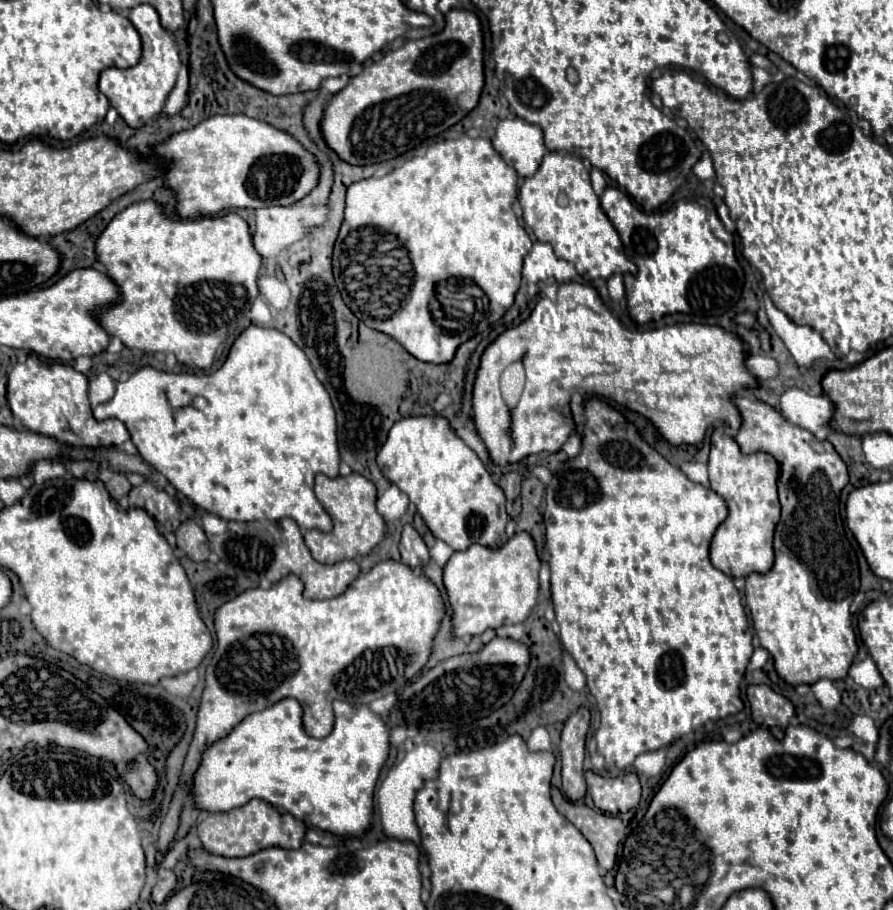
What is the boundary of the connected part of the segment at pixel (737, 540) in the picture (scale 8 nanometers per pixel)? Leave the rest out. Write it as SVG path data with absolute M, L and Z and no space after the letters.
M721 428L713 432L709 452L709 482L711 488L727 502L729 514L719 524L711 540L711 562L729 578L741 578L753 572L765 574L773 566L773 532L781 514L777 474L779 464L767 452L745 456L741 454L737 442L731 436L725 436Z

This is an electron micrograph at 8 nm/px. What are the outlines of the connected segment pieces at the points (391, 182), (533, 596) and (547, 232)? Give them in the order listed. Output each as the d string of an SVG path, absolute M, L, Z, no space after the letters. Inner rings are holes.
M461 134L459 138L453 138L453 140L444 139L439 142L434 138L423 142L401 156L404 157L404 161L396 163L393 170L388 172L385 167L383 174L353 182L347 188L345 218L343 218L343 224L341 224L337 242L335 242L335 252L333 252L333 274L335 274L335 282L337 282L337 288L339 288L345 304L351 308L351 312L361 322L365 322L373 330L393 336L415 358L419 358L423 362L431 362L431 364L443 364L453 358L453 352L457 348L441 348L441 328L437 328L437 324L433 324L433 316L429 316L429 296L433 296L433 284L437 284L437 280L445 280L445 276L473 276L473 280L477 280L477 284L481 284L481 289L489 299L487 318L491 318L491 304L493 304L491 322L495 324L505 314L505 310L513 304L515 292L519 290L519 284L521 284L521 264L523 264L523 258L529 252L533 242L527 236L527 232L519 226L515 210L513 210L513 202L517 198L517 172L493 148L491 140L469 138L467 134Z
M527 532L515 534L503 548L489 550L479 544L457 550L443 568L443 586L447 590L453 616L451 634L457 640L483 634L487 628L519 624L537 604L539 596L539 558L533 538Z
M547 152L539 170L525 178L519 188L519 204L525 224L539 242L553 246L557 258L575 264L585 280L609 278L613 274L635 274L637 266L623 254L623 244L599 206L599 198L591 188L589 172L573 154ZM565 196L565 200L559 200Z

